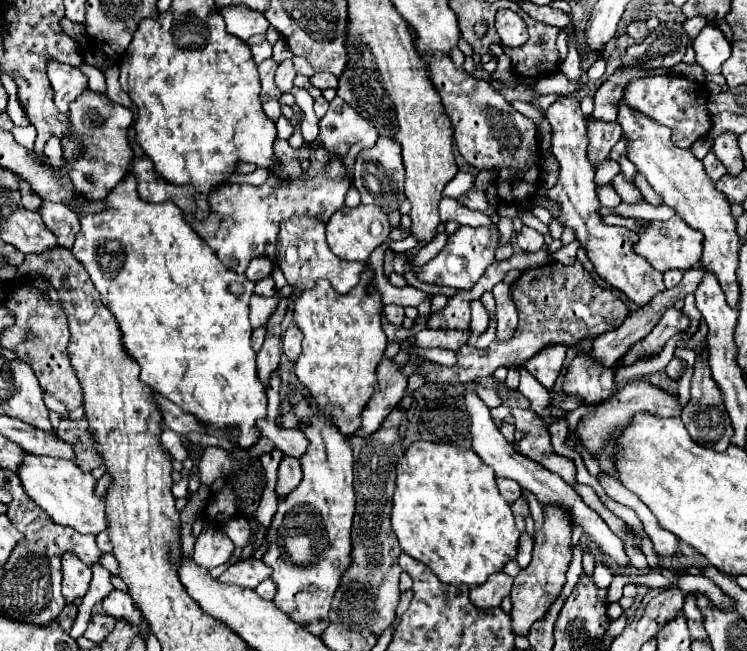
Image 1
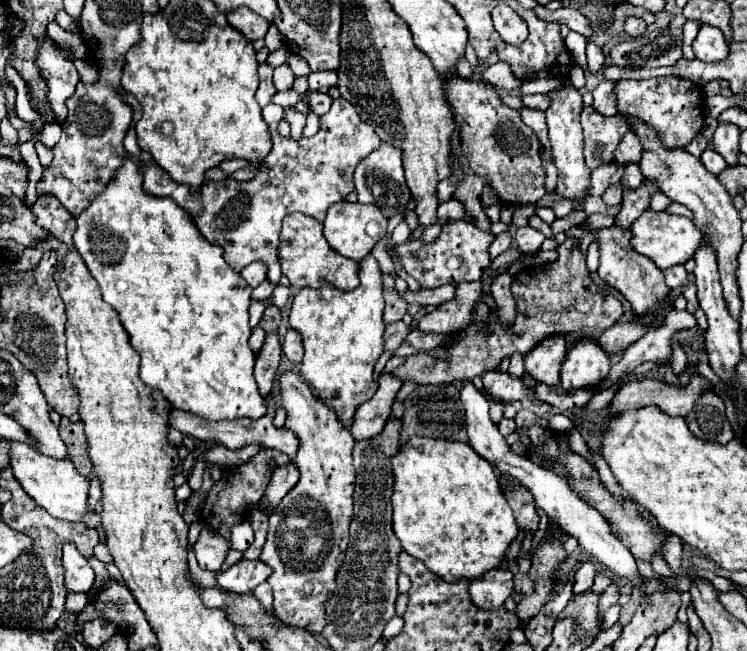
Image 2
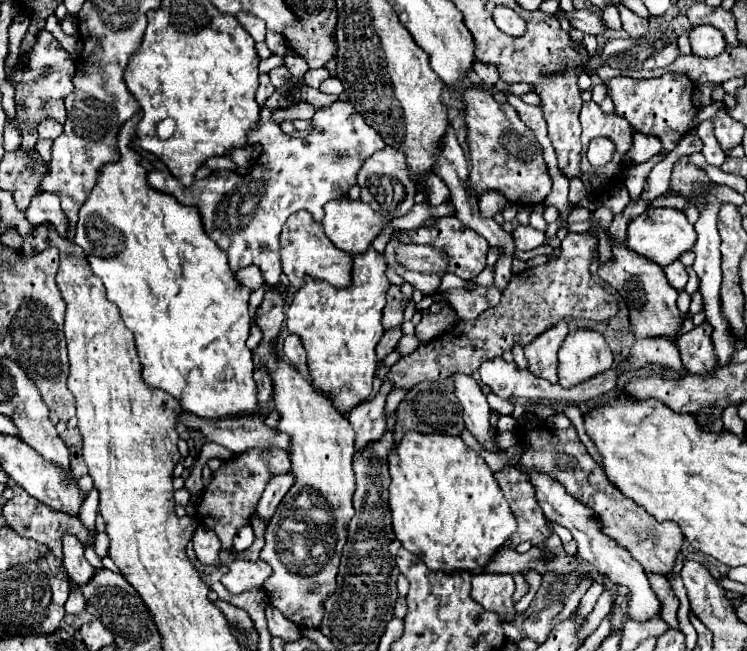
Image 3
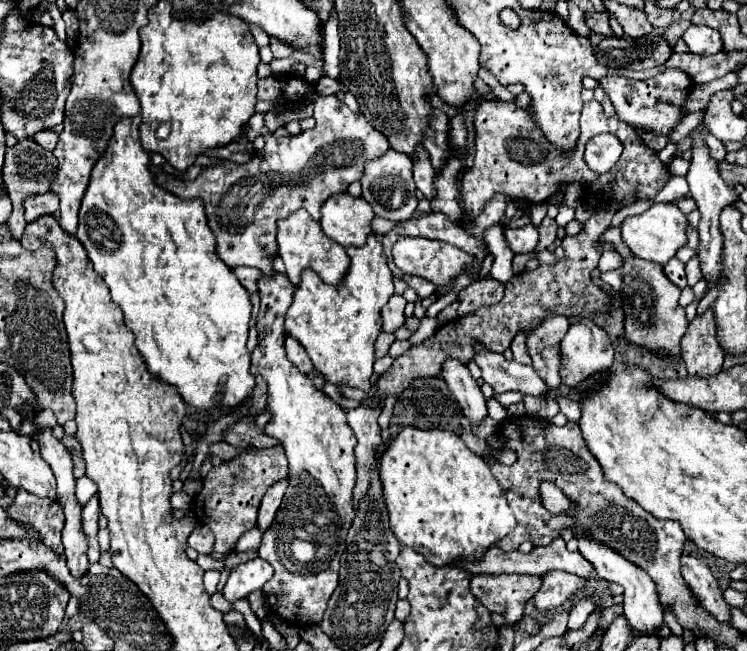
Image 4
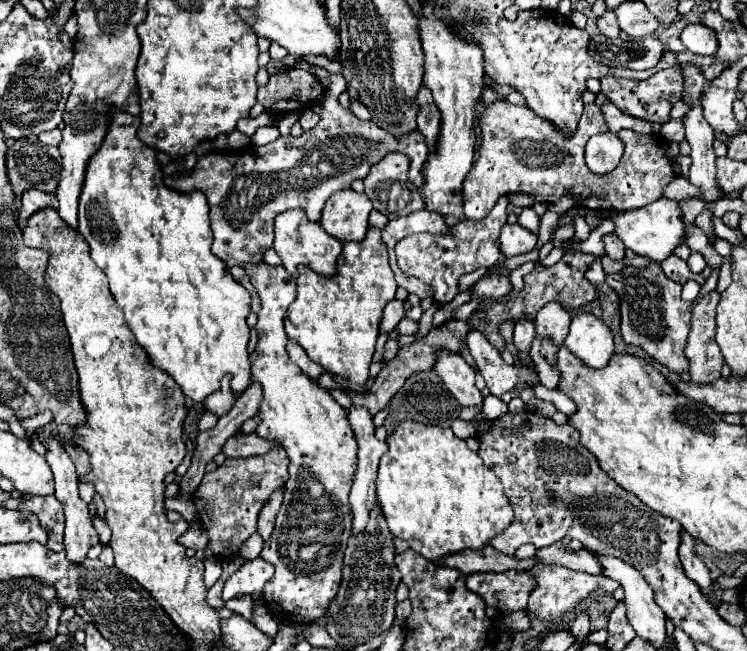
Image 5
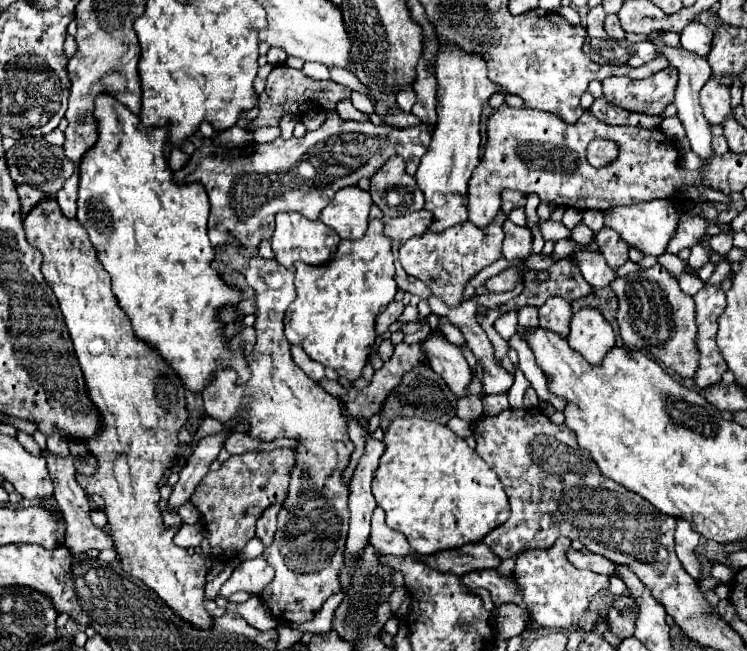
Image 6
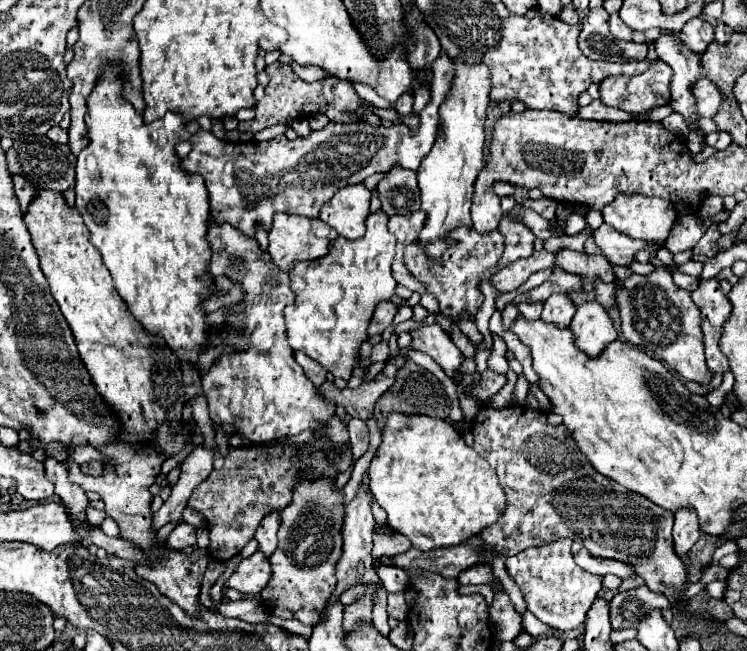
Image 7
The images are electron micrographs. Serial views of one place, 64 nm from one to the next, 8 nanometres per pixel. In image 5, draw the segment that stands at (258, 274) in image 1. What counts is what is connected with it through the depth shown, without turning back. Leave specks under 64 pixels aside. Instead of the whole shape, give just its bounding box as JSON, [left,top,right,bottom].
[228,266,256,294]

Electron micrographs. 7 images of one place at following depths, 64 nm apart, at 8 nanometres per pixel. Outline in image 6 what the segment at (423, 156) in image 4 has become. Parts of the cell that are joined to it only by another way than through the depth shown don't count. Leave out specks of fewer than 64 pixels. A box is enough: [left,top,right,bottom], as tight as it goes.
[174,112,432,256]

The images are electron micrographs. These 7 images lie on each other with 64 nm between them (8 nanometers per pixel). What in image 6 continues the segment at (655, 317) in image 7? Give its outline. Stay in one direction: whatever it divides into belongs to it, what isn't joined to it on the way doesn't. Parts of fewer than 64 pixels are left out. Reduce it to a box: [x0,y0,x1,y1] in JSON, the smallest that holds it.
[610,264,700,378]

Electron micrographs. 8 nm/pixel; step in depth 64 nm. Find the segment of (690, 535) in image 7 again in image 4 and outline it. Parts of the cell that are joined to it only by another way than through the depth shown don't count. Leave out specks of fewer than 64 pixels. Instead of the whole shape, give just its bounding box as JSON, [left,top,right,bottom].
[680,554,730,622]

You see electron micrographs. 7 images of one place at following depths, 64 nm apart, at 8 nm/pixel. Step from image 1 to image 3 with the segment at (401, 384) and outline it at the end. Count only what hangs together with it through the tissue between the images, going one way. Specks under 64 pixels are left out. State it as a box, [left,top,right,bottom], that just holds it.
[348,380,392,452]

